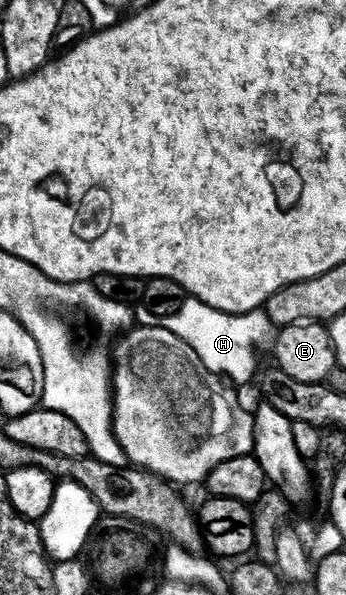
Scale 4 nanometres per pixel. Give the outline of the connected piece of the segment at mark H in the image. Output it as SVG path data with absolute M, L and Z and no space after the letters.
M193 299L187 300L182 307L179 313L164 318L160 322L161 328L172 331L177 337L184 339L184 343L190 346L195 358L211 374L219 373L220 376L227 377L238 385L248 384L258 369L258 348L266 344L269 346L276 333L276 326L270 322L269 315L264 311L221 313L202 301Z

